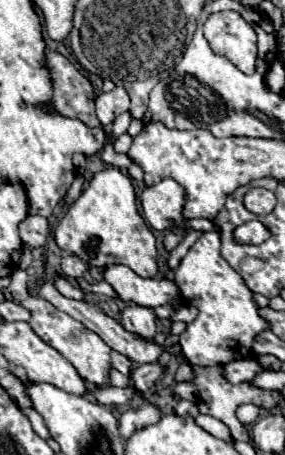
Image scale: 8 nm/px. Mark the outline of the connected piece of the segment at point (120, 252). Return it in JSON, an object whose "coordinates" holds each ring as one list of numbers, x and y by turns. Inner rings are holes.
{"coordinates":[[117,168,101,170,91,178,79,200,59,220,55,240,63,252,79,256,89,266,107,268,111,264,123,264,141,278,153,278,157,274,155,236,137,212,137,198,129,176,123,176]]}

